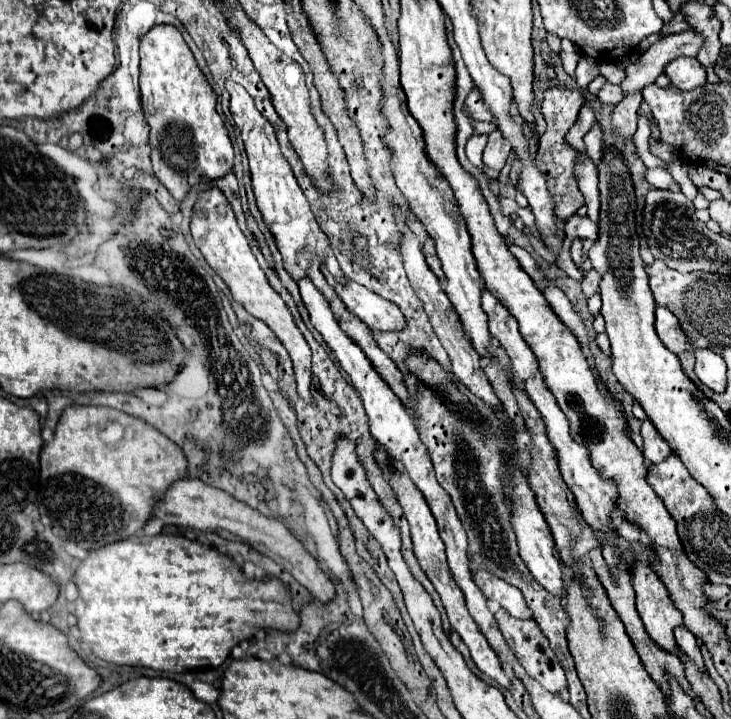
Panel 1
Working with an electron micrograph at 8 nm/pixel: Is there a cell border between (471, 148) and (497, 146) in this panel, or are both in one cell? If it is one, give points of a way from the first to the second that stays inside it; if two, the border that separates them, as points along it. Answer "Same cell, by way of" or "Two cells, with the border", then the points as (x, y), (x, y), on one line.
Two cells, with the border (484, 167), (482, 161), (482, 153), (485, 149), (485, 146), (487, 146), (487, 142), (489, 139), (488, 135)

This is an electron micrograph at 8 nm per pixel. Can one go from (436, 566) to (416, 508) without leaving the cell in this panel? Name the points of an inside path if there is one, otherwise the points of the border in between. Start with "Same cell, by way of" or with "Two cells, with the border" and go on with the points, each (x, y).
Same cell, by way of (426, 537)

